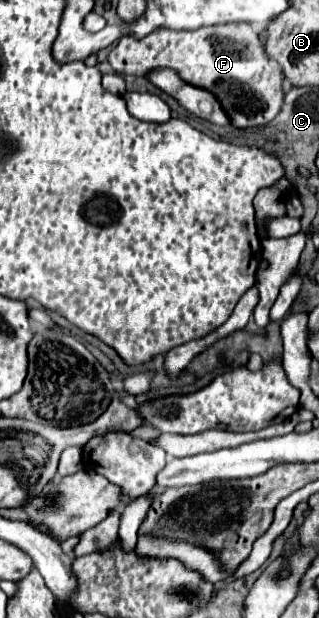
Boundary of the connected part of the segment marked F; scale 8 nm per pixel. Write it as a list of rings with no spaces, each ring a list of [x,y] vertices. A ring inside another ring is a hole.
[[[226,23],[196,31],[156,29],[142,39],[125,36],[110,51],[108,62],[116,73],[142,77],[156,67],[174,69],[186,83],[214,93],[230,123],[240,129],[266,125],[280,113],[284,101],[282,71],[266,57],[262,35],[252,23]]]

